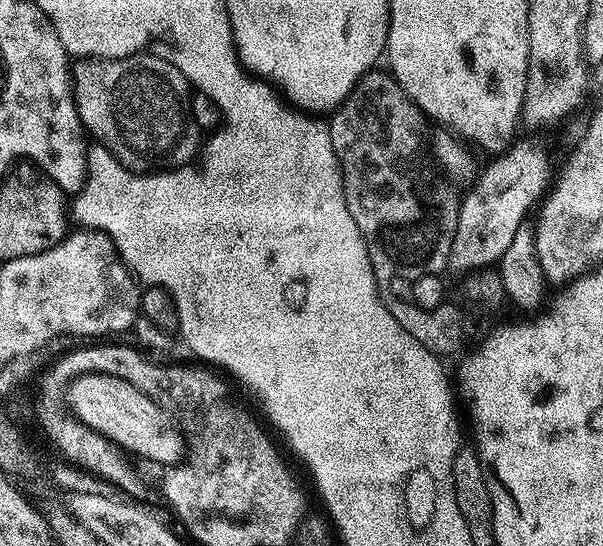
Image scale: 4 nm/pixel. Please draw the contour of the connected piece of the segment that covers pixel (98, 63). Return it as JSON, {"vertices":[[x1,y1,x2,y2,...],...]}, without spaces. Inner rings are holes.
{"vertices":[[146,51,134,53,131,57,79,59,71,65,71,83,80,126,92,138,95,136,94,140,104,145,125,168,136,173,181,169,190,166,194,162,191,160,200,156,201,130,189,112,193,90,173,63]]}

